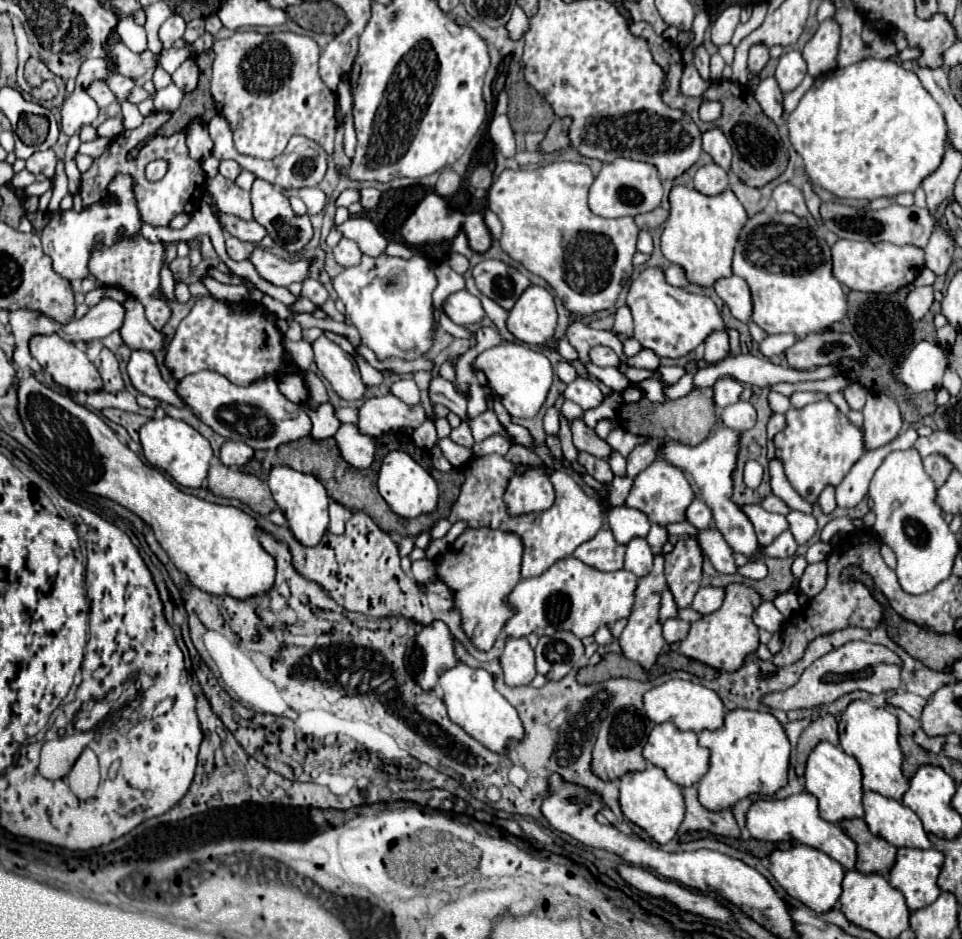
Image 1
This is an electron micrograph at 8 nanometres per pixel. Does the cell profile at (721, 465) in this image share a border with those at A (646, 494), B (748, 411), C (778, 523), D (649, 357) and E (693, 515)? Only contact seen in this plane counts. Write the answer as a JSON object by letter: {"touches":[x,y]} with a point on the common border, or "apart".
{"A":{"touches":[681,469]},"B":{"touches":[731,428]},"C":{"touches":[751,523]},"D":"apart","E":{"touches":[709,507]}}

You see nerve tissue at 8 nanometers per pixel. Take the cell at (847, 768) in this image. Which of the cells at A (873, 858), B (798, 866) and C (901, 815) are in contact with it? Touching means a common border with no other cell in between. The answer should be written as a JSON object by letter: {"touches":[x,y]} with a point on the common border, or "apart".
{"A":{"touches":[850,818]},"B":"apart","C":{"touches":[862,804]}}

